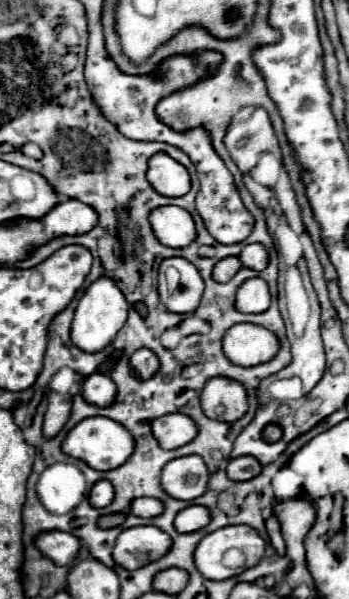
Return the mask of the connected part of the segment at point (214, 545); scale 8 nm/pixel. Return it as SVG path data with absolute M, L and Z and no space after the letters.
M224 526L206 534L196 550L194 550L194 564L196 570L208 580L226 580L242 572L242 568L226 568L222 564L222 556L226 550L238 548L246 556L246 564L242 568L252 568L264 554L264 540L258 532L250 526Z

